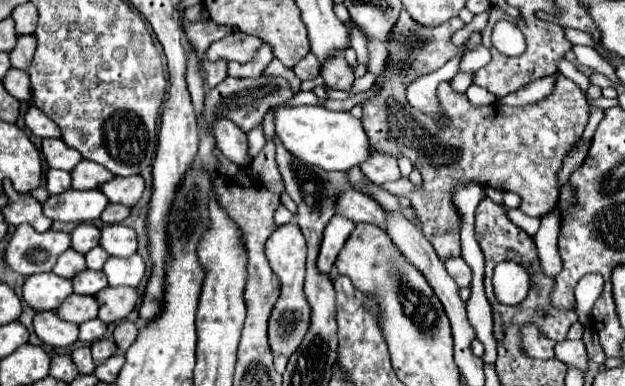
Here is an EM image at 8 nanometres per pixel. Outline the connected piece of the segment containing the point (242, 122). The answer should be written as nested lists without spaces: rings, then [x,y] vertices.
[[[263,75],[257,77],[257,79],[233,79],[233,77],[227,77],[217,87],[207,91],[203,111],[201,111],[201,121],[205,123],[209,133],[213,133],[213,125],[215,125],[217,119],[231,119],[243,132],[248,133],[251,127],[261,123],[267,109],[285,103],[291,95],[293,93],[291,93],[285,79],[273,79],[273,77],[263,77]]]

